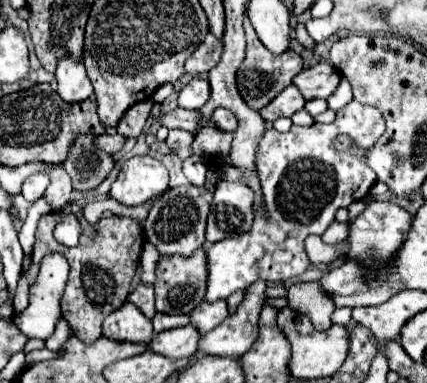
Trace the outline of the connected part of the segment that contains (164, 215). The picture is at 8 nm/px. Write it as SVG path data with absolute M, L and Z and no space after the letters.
M180 185L168 189L156 201L156 205L148 213L148 219L144 221L144 233L148 235L148 241L154 243L162 255L176 255L176 253L184 257L192 255L200 245L204 245L204 229L210 203L212 203L212 193L206 187Z

